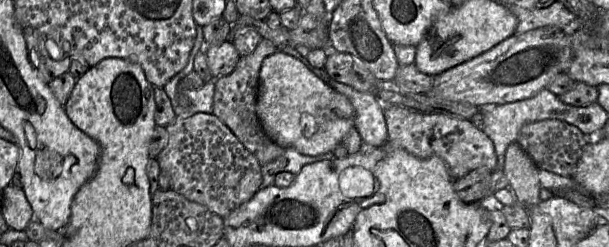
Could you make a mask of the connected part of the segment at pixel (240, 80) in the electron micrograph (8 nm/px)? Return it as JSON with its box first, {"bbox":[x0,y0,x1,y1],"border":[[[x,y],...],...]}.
{"bbox":[212,39,285,166],"border":[[[262,39],[255,50],[241,56],[235,69],[228,75],[215,79],[212,114],[218,117],[238,138],[244,147],[253,154],[262,166],[285,152],[285,148],[272,141],[263,131],[256,113],[259,73],[263,60],[277,52],[277,47],[269,40]]]}

